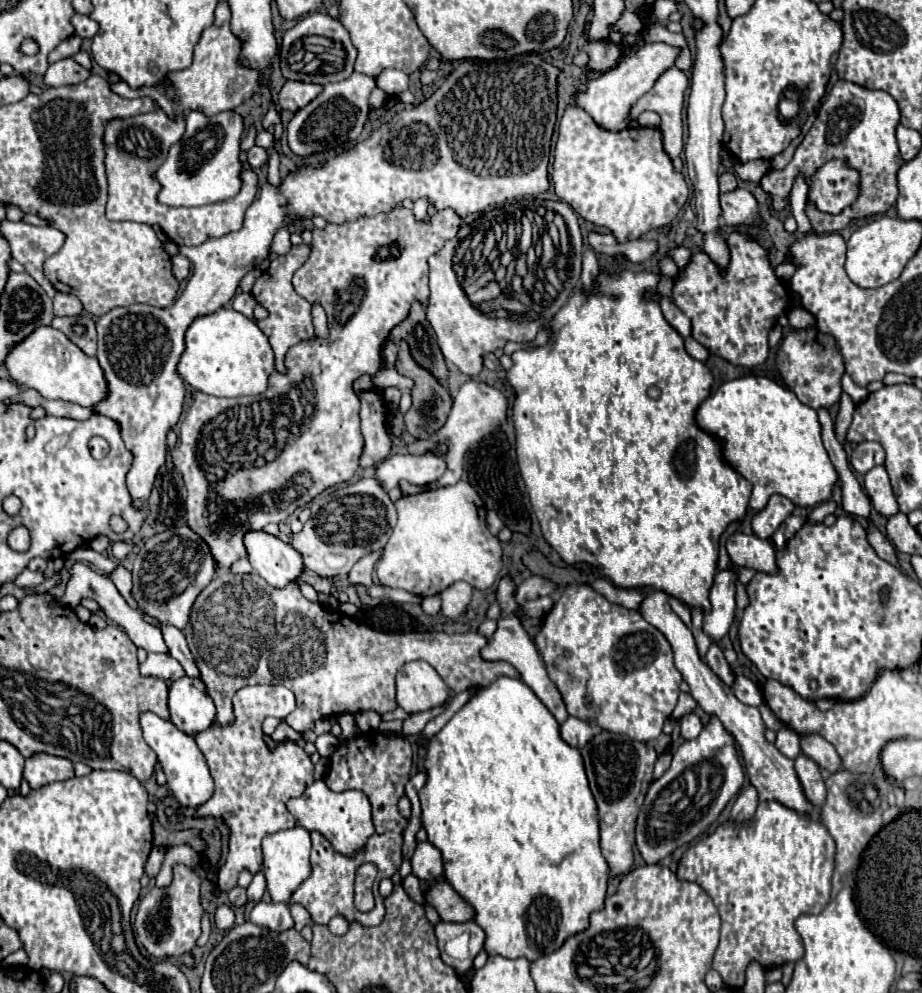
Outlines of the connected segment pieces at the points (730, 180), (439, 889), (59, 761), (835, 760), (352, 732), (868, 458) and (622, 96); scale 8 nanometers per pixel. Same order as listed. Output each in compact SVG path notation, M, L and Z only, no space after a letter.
M724 172L724 174L720 174L718 182L720 182L720 192L722 192L722 194L724 194L724 192L730 192L730 190L734 190L734 188L738 186L736 176L734 176L732 172Z
M438 880L426 892L424 898L430 906L434 906L444 922L468 922L474 918L474 910L454 892L454 888Z
M38 754L36 758L28 758L24 766L24 778L28 780L30 788L40 788L48 782L68 780L72 778L72 762L66 758L52 758L48 754Z
M804 736L804 738L800 738L800 746L802 746L802 752L806 756L810 756L818 766L826 768L828 772L836 774L838 770L842 770L842 760L840 760L838 752L824 738L820 738L820 736Z
M346 712L346 714L340 714L336 720L342 726L342 740L352 740L356 736L356 720L354 720L354 716L350 712Z
M862 442L852 450L850 466L854 472L866 474L880 464L884 464L884 448L878 442Z
M646 44L644 48L628 56L622 64L618 64L614 70L602 74L596 80L586 82L586 90L576 92L574 100L594 118L594 122L600 128L610 130L610 132L620 132L622 128L626 128L630 106L656 84L660 74L664 74L668 68L674 66L674 60L680 56L680 52L682 48L676 48L670 44Z

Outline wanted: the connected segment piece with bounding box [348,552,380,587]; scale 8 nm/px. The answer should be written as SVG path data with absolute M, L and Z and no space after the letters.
M372 552L372 554L360 558L360 560L354 564L354 568L350 570L348 582L350 582L350 584L362 584L362 586L367 587L372 586L372 570L374 570L374 564L378 562L378 558L380 558L380 552Z

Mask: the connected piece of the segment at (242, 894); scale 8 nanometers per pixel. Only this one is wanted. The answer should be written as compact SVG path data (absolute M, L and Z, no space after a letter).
M236 886L234 890L228 892L228 898L230 898L230 904L240 908L240 906L246 906L248 904L248 896L246 896L246 888L240 888Z

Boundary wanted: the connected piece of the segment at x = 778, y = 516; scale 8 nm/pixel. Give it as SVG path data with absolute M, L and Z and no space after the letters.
M780 494L770 496L766 508L760 510L752 520L754 534L768 540L774 534L774 530L784 522L784 518L792 514L792 510L794 510L794 504L788 498L784 498Z

